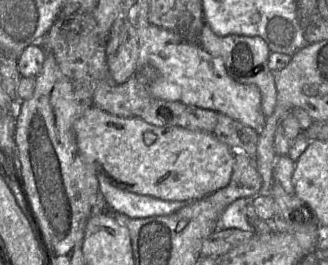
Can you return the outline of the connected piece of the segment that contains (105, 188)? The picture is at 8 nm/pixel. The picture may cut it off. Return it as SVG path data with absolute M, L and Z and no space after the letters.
M99 180L99 192L108 208L131 218L147 218L172 214L190 202L167 201L149 195L140 195L119 189L105 180Z

